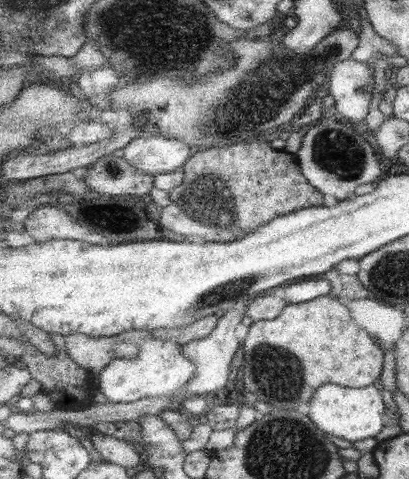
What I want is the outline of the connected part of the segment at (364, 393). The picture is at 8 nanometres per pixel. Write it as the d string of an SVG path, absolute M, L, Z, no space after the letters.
M324 385L318 389L316 397L310 403L311 420L325 433L346 439L346 441L362 441L376 437L388 425L386 404L382 392L378 387L355 388L354 386Z

